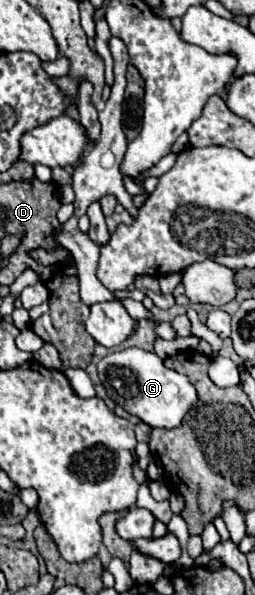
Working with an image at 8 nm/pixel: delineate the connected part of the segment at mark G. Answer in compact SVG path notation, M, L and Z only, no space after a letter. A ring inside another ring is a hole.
M126 348L122 352L108 354L100 360L98 374L108 392L108 398L152 428L178 428L184 416L190 412L192 404L198 400L196 388L184 374L166 368L162 358L158 358L154 352L146 352L140 348Z

